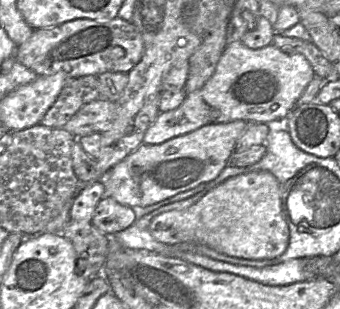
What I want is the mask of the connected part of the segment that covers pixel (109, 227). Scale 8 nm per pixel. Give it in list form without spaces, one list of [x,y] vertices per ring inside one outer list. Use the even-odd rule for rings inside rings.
[[[105,195],[95,208],[91,224],[104,234],[114,235],[133,225],[136,220],[132,207],[118,203],[111,196]]]

